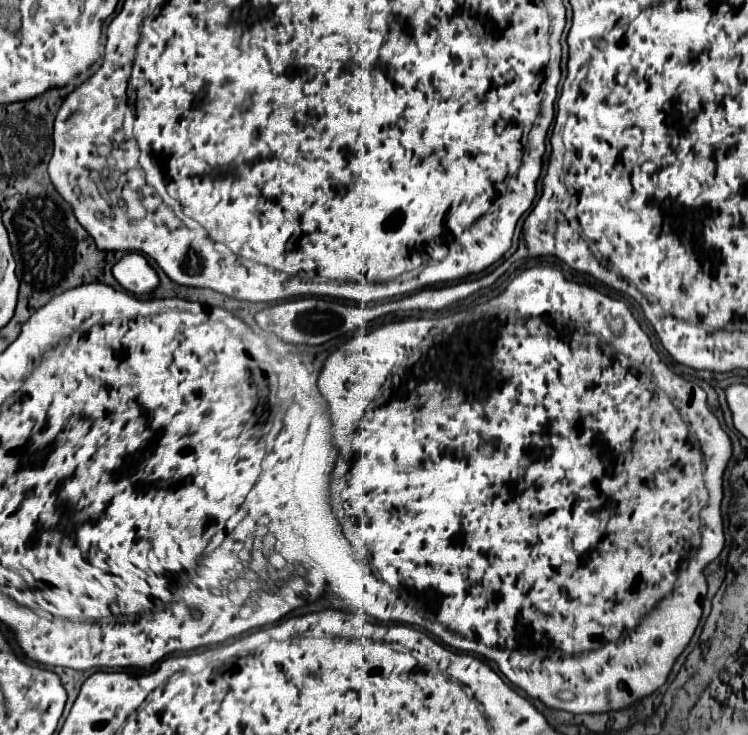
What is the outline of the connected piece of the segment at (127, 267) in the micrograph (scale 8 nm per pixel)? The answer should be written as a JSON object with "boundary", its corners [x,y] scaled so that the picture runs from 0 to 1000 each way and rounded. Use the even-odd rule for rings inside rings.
{"boundary":[[[187,344],[166,347],[150,366],[155,382],[179,401],[201,401],[211,388],[214,377],[201,363],[198,352]]]}

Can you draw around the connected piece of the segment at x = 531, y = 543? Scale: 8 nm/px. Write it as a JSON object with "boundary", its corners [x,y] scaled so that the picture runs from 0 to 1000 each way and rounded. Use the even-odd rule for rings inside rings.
{"boundary":[[[711,363],[703,366],[666,404],[655,407],[652,412],[636,415],[634,420],[626,420],[626,423],[618,423],[618,426],[607,426],[602,431],[596,429],[598,424],[590,423],[574,433],[551,431],[527,435],[501,448],[497,446],[496,450],[492,450],[492,448],[475,449],[465,460],[465,464],[452,472],[436,488],[436,494],[433,494],[430,505],[428,505],[425,532],[439,546],[441,573],[444,573],[444,603],[447,603],[447,608],[452,611],[452,616],[457,622],[463,622],[463,619],[471,616],[471,630],[468,630],[468,638],[463,644],[463,660],[460,660],[460,665],[455,671],[457,673],[457,693],[460,693],[460,698],[465,703],[465,714],[468,714],[468,722],[465,722],[468,725],[468,739],[473,741],[476,750],[481,750],[481,752],[487,750],[487,755],[489,755],[489,758],[481,761],[481,763],[489,763],[489,769],[468,769],[468,780],[463,780],[463,790],[455,790],[452,796],[439,796],[439,807],[452,810],[457,818],[468,820],[468,826],[484,829],[487,834],[492,834],[495,839],[500,839],[500,842],[505,842],[511,848],[532,845],[532,848],[559,850],[559,853],[567,853],[567,859],[580,861],[596,878],[602,878],[602,880],[607,880],[612,886],[636,888],[636,891],[644,891],[650,897],[663,899],[666,910],[690,935],[701,937],[711,951],[722,951],[727,959],[733,959],[738,965],[751,965],[751,967],[759,967],[759,970],[810,970],[810,967],[837,965],[837,962],[848,959],[850,954],[858,954],[861,948],[872,946],[874,940],[880,940],[890,929],[890,924],[893,924],[893,918],[898,913],[901,899],[920,880],[920,875],[922,875],[922,869],[925,869],[925,864],[928,864],[928,859],[930,859],[930,853],[936,848],[941,804],[939,807],[936,804],[928,807],[928,801],[925,801],[922,804],[925,812],[928,812],[925,818],[922,815],[912,815],[912,812],[901,812],[901,810],[893,810],[893,807],[901,801],[901,790],[904,790],[904,782],[906,782],[906,774],[909,774],[912,766],[917,771],[917,766],[922,761],[928,761],[928,780],[933,780],[933,777],[941,777],[941,771],[947,766],[952,766],[965,752],[965,747],[968,747],[971,733],[968,733],[968,720],[965,720],[965,701],[952,701],[952,706],[941,714],[941,709],[936,709],[936,695],[939,695],[939,690],[944,690],[944,684],[949,684],[949,679],[955,679],[955,684],[960,684],[960,679],[968,676],[965,652],[968,652],[971,633],[976,630],[976,622],[979,622],[979,600],[976,600],[973,592],[968,592],[968,584],[963,581],[957,565],[949,559],[949,554],[944,548],[944,535],[933,524],[920,521],[912,513],[901,510],[882,491],[880,480],[874,478],[874,472],[869,467],[869,459],[858,450],[858,445],[848,433],[836,410],[818,407],[813,401],[799,399],[791,390],[783,390],[783,388],[775,388],[775,385],[767,385],[767,382],[759,382],[759,380],[754,380],[754,374],[751,374],[750,367],[746,365]],[[821,431],[832,431],[832,437],[834,437],[834,445],[829,448],[829,453],[818,453],[818,448],[816,448],[816,437]],[[936,611],[939,614],[949,614],[949,663],[941,660],[941,619],[939,619]],[[626,872],[644,875],[650,883],[626,883],[626,880],[631,880],[631,878],[626,878]],[[751,940],[765,940],[767,943],[767,951],[751,954],[749,946],[746,946]]]}

